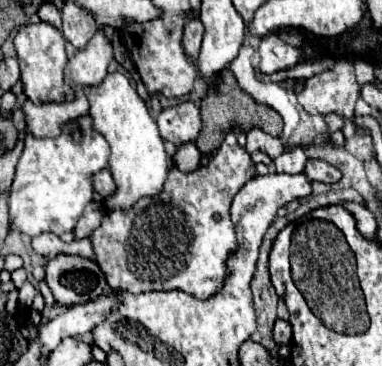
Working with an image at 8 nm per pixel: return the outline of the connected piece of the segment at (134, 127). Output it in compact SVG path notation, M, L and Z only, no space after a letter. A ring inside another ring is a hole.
M115 71L115 73L109 73L99 85L83 87L83 91L91 105L89 113L93 119L93 129L101 133L111 147L109 169L115 177L117 191L115 195L105 199L105 207L109 211L113 209L127 211L141 197L161 193L171 167L171 159L165 153L163 139L159 135L155 119L149 115L145 101L137 95L131 81L123 73Z

